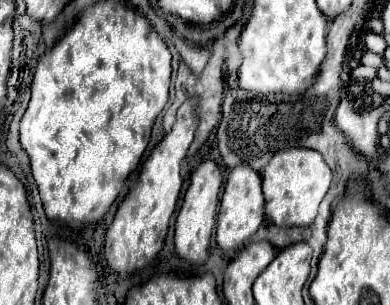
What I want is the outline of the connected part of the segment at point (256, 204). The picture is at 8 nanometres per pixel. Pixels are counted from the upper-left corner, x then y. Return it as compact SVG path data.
M238 164L230 170L220 210L218 210L218 226L216 226L216 242L222 250L234 250L242 248L248 238L258 230L258 226L264 222L264 196L262 196L262 178L252 168L246 168L246 164Z

